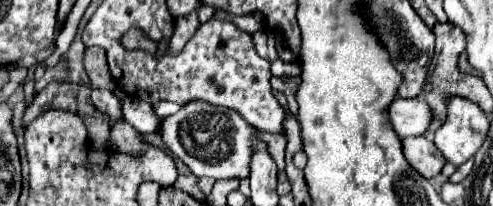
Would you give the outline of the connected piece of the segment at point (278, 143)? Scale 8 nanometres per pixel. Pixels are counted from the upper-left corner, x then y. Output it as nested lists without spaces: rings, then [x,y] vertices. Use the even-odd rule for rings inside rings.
[[[259,132],[259,136],[263,136],[263,140],[267,140],[267,146],[271,148],[271,156],[277,162],[279,170],[285,170],[285,144],[287,144],[287,136],[271,136],[269,132]]]

